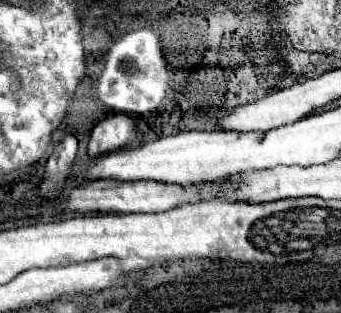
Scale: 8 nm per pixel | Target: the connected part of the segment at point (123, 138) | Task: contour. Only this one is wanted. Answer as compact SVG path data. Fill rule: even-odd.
M115 114L95 124L89 136L87 156L103 156L105 152L115 152L117 148L123 148L131 144L137 138L137 126L135 120L127 114Z

